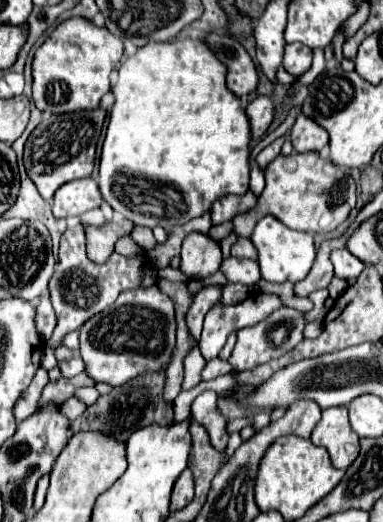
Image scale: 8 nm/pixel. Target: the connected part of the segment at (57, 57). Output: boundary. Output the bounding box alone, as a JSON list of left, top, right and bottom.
[33,16,123,114]

